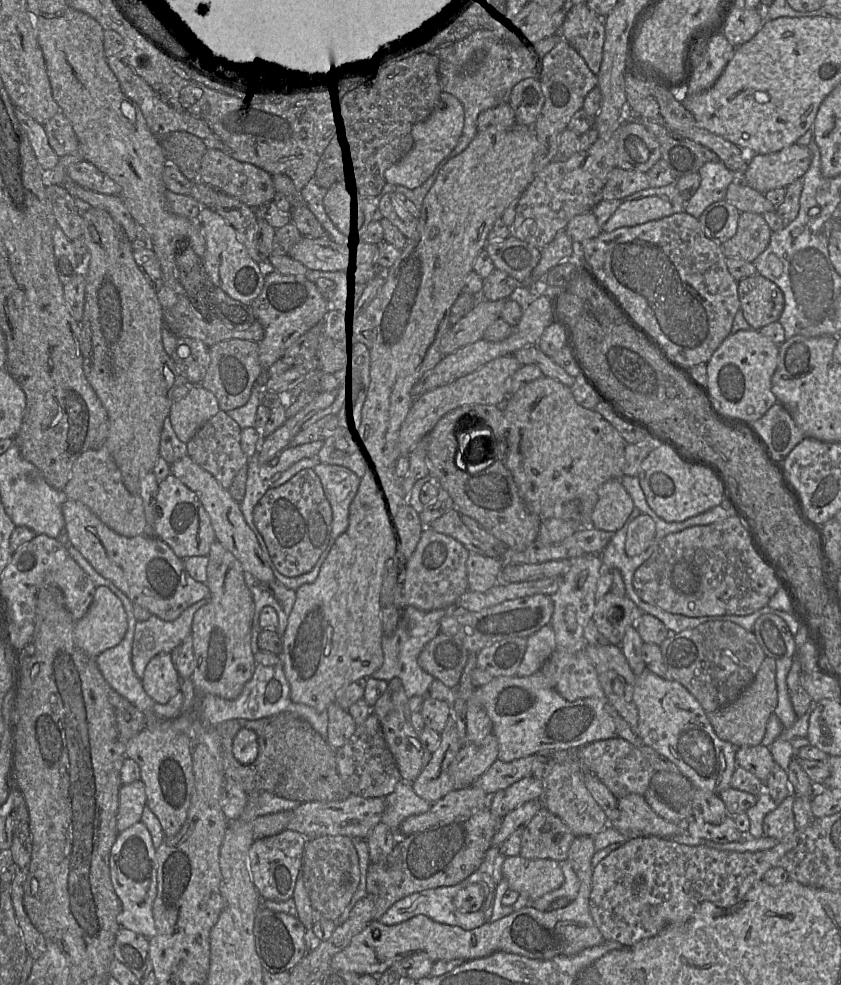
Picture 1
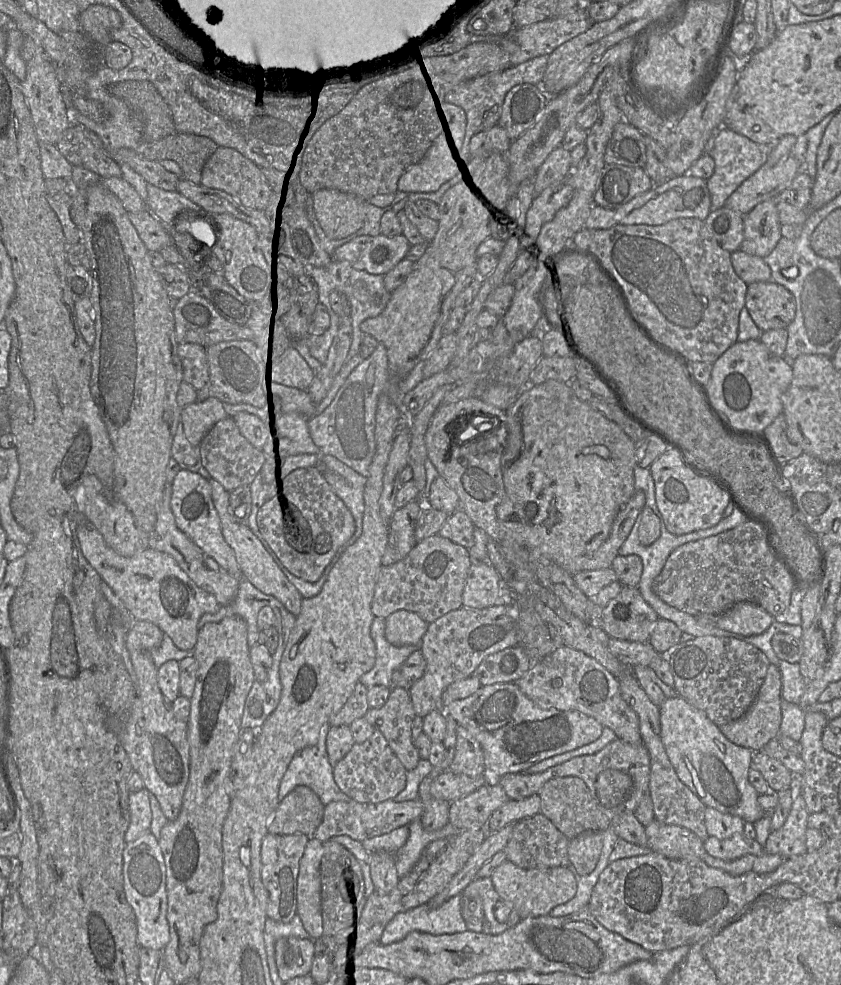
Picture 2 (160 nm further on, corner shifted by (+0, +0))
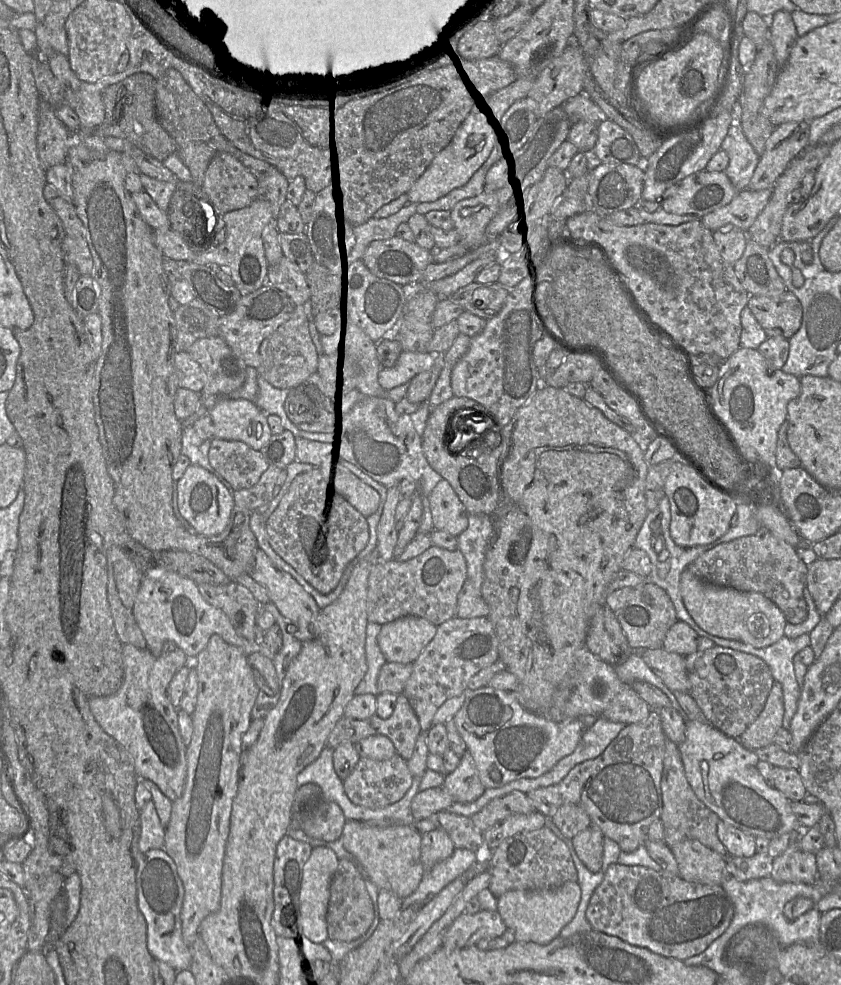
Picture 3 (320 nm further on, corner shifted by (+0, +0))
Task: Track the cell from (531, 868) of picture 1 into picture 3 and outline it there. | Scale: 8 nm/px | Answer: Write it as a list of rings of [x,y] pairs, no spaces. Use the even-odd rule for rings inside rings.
[[[566,882],[562,886],[541,891],[511,890],[497,898],[497,911],[507,928],[515,933],[516,942],[548,944],[560,935],[561,930],[575,916],[581,899],[578,882]]]

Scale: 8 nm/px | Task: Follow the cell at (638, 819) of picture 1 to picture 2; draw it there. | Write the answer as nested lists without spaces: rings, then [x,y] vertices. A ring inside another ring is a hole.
[[[656,819],[645,827],[646,848],[669,859],[701,859],[708,854],[704,842],[687,828],[660,823]]]

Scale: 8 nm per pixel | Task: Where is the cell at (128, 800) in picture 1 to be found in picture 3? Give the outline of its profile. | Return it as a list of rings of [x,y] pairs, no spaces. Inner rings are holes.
[[[153,800],[140,809],[141,832],[139,850],[145,853],[151,849],[163,849],[166,828],[162,826]]]

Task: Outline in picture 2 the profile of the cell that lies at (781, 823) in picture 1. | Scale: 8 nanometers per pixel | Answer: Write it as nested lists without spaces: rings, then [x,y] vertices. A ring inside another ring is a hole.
[[[797,792],[784,825],[772,832],[764,846],[765,852],[785,859],[807,852],[806,829],[810,813],[802,795]]]

